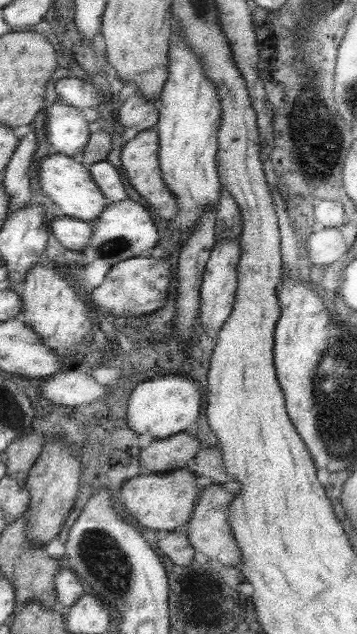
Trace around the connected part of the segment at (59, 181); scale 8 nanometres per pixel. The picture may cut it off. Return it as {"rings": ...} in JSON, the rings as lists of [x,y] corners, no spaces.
{"rings":[[[59,153],[50,154],[37,161],[35,170],[37,170],[39,190],[63,212],[65,217],[91,223],[104,209],[105,199],[103,199],[103,194],[97,189],[88,169],[77,162],[76,159]]]}

